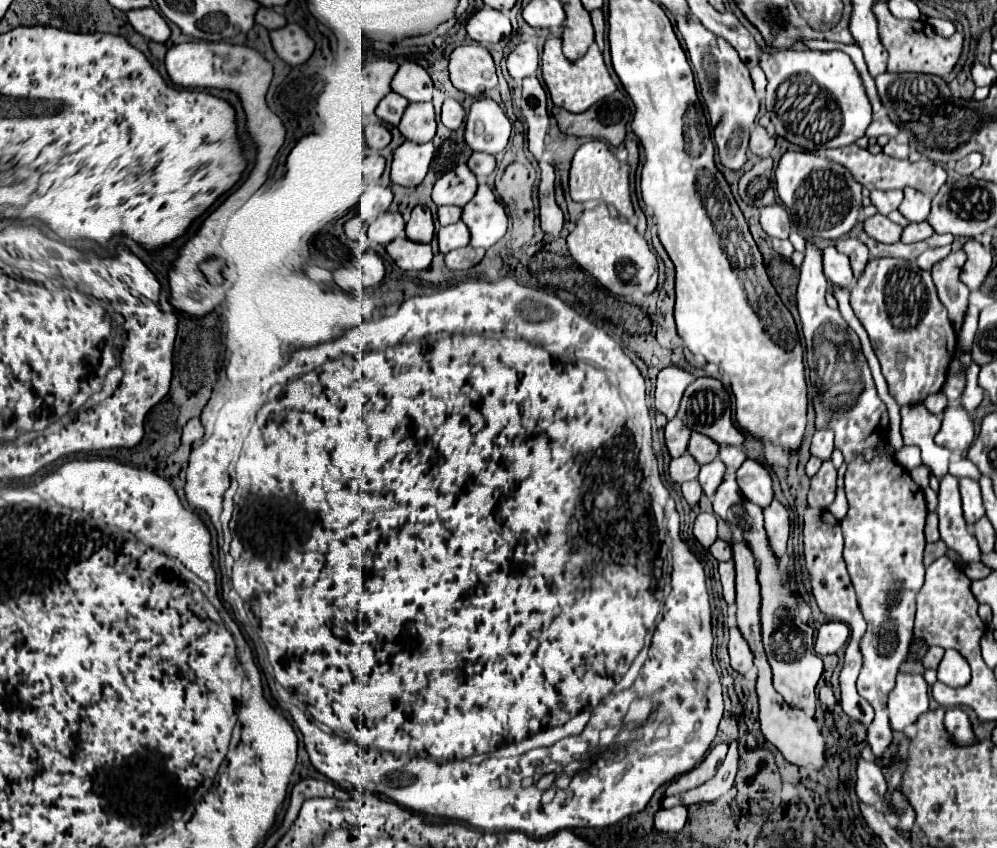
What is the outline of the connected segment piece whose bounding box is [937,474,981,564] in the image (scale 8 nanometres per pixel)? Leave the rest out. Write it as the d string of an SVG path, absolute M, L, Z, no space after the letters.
M945 476L939 484L939 532L941 540L955 550L965 564L981 562L981 552L977 546L975 536L967 530L967 524L963 520L961 512L961 497L959 492L959 480L953 476Z

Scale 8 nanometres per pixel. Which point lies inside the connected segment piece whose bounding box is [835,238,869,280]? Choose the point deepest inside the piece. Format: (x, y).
(853, 247)

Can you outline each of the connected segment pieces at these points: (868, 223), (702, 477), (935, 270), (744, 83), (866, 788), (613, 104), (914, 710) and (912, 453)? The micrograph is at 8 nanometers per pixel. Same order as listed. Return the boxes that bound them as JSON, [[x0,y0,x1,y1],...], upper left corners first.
[[863,212,903,244],[699,460,725,498],[931,252,969,330],[675,14,759,170],[857,756,887,806],[553,90,633,146],[889,674,929,732],[895,446,922,470]]

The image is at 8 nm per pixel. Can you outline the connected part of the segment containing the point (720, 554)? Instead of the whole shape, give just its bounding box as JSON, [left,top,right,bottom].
[709,540,733,562]

